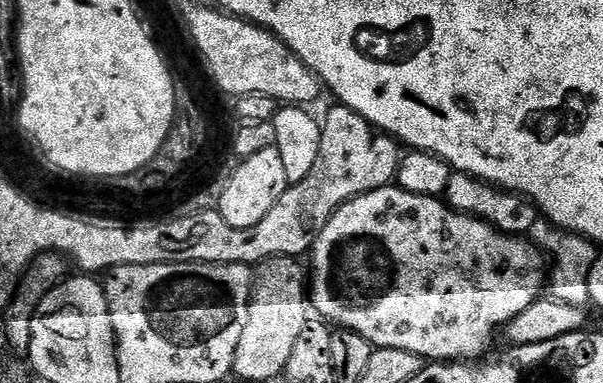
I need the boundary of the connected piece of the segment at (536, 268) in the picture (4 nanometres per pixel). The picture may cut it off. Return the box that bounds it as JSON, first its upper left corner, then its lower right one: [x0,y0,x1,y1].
[308,183,548,363]

